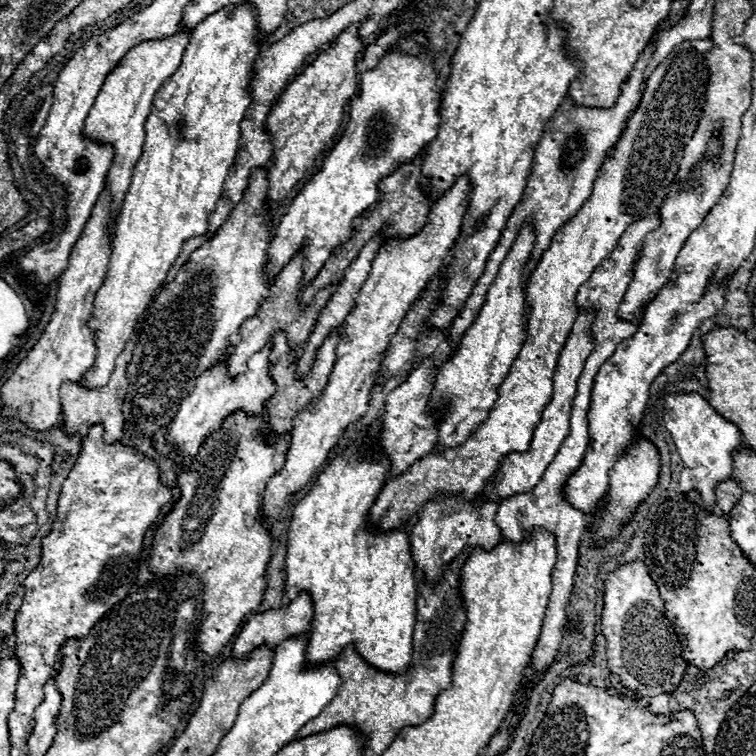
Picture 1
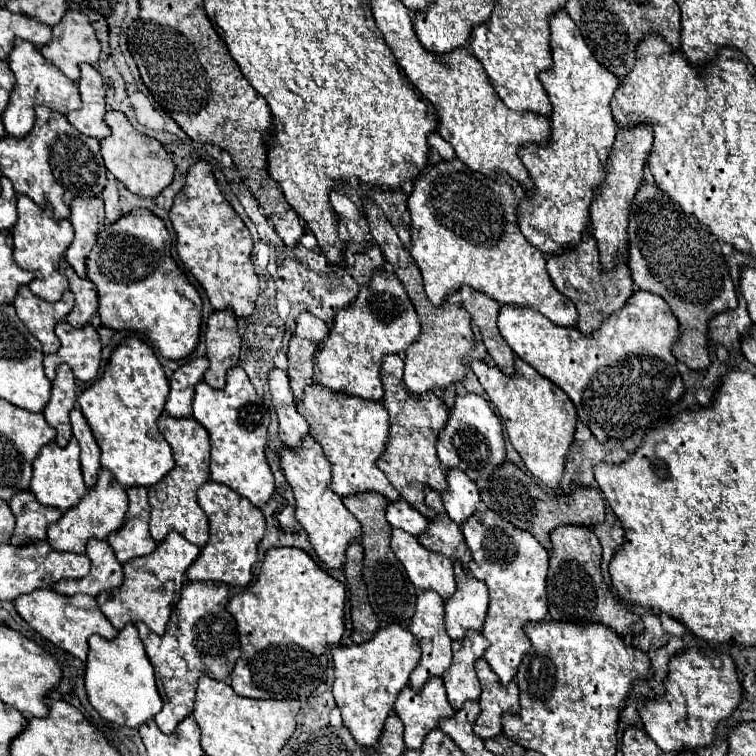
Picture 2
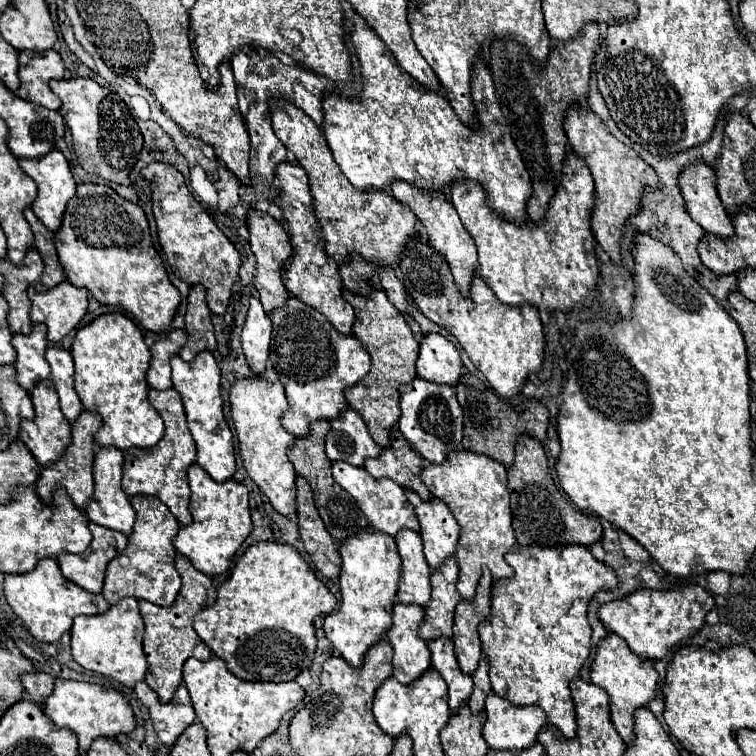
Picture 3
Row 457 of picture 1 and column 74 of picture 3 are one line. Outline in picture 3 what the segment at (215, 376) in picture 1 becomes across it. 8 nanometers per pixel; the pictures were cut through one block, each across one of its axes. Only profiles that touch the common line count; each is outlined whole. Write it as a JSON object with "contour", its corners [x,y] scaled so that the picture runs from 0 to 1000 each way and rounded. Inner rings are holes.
{"contour":[[[71,198],[61,209],[26,212],[26,222],[50,246],[50,259],[42,270],[45,283],[63,304],[74,307],[90,265],[101,257],[101,241],[90,212],[79,198]]]}

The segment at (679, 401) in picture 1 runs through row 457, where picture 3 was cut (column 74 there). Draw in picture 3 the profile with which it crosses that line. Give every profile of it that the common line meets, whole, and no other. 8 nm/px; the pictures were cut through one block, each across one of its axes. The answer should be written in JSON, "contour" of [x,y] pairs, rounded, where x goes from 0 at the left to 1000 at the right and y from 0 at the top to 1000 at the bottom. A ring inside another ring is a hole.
{"contour":[[[74,897],[69,918],[63,923],[58,923],[53,934],[56,934],[56,942],[61,942],[61,947],[66,947],[66,952],[71,952],[74,960],[101,968],[106,995],[114,995],[119,989],[122,979],[130,974],[151,976],[159,968],[161,971],[175,968],[180,960],[175,937],[164,926],[164,921],[159,915],[153,915],[151,910],[140,910],[132,905]]]}

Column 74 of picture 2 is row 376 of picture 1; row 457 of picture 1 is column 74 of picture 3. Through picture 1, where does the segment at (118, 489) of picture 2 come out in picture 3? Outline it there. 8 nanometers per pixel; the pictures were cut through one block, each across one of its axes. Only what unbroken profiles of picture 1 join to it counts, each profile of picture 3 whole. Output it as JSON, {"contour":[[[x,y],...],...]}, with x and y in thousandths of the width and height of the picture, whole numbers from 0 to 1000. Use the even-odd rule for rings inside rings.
{"contour":[[[108,542],[108,548],[103,550],[101,561],[95,563],[95,587],[90,590],[90,595],[82,603],[82,611],[58,619],[56,630],[50,632],[50,656],[69,669],[71,667],[71,651],[77,646],[85,646],[87,653],[93,656],[93,661],[98,664],[98,669],[111,677],[114,667],[119,664],[119,659],[124,656],[124,630],[122,630],[122,616],[124,616],[124,574],[135,566],[135,556],[130,550],[130,545],[119,545],[119,542]]]}

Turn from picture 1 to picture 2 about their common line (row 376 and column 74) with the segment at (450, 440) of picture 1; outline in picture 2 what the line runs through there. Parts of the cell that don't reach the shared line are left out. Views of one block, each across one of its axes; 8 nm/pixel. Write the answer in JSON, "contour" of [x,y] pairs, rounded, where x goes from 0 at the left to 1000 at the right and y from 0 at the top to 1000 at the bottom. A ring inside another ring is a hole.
{"contour":[[[98,577],[93,579],[87,593],[79,593],[74,585],[56,590],[56,595],[45,606],[42,616],[45,616],[45,630],[42,630],[40,648],[48,653],[48,659],[58,669],[71,669],[71,672],[79,672],[82,677],[87,677],[90,672],[103,667],[108,653],[114,651],[108,624],[106,624],[106,593],[103,593],[103,582],[98,582]]]}

